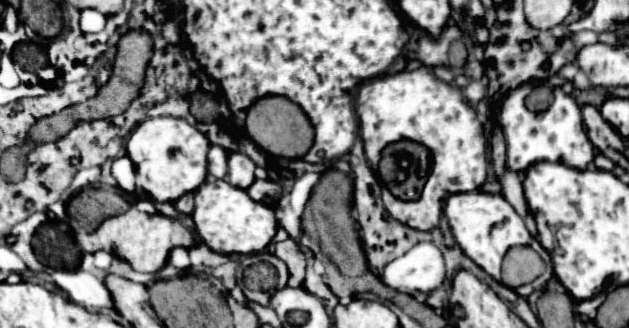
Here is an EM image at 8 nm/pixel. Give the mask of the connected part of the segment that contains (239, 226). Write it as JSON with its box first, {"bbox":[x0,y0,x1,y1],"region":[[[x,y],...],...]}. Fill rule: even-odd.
{"bbox":[193,179,277,253],"region":[[[223,179],[207,181],[195,191],[193,221],[201,239],[217,253],[257,253],[263,251],[277,233],[277,219],[271,207],[259,205],[243,189],[229,185]]]}

